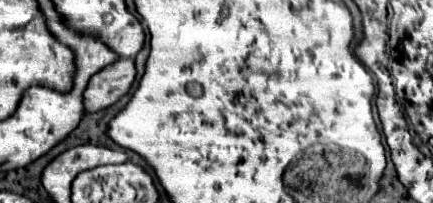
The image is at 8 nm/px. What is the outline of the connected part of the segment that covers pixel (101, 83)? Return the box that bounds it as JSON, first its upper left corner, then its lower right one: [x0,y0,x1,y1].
[85,57,137,113]

